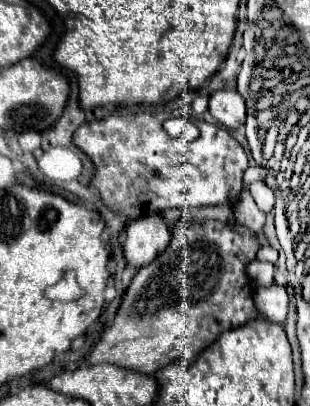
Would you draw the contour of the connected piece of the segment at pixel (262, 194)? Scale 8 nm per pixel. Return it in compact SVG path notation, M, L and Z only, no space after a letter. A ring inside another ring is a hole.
M256 181L250 185L250 195L254 197L254 203L258 205L260 211L268 213L274 207L274 193L270 191L270 187L264 181Z

